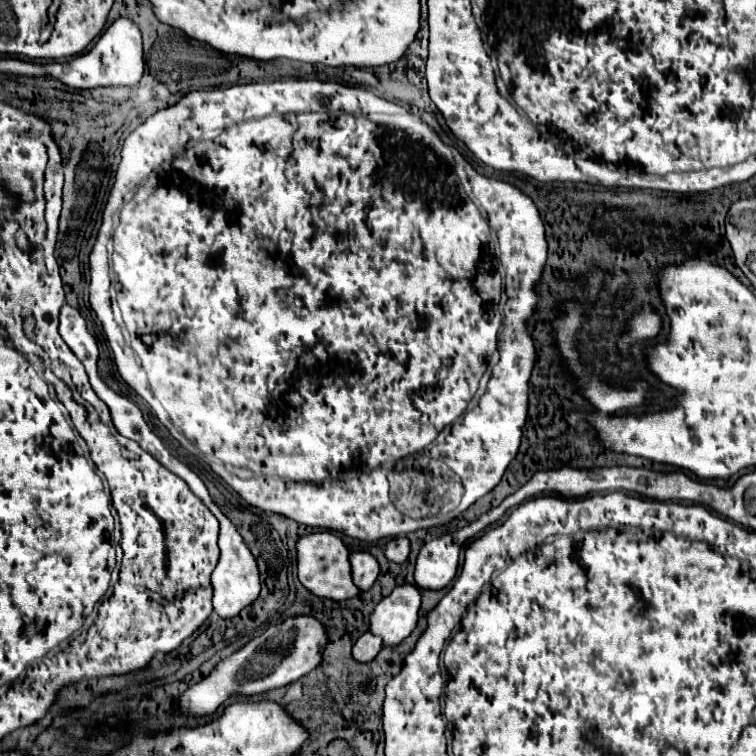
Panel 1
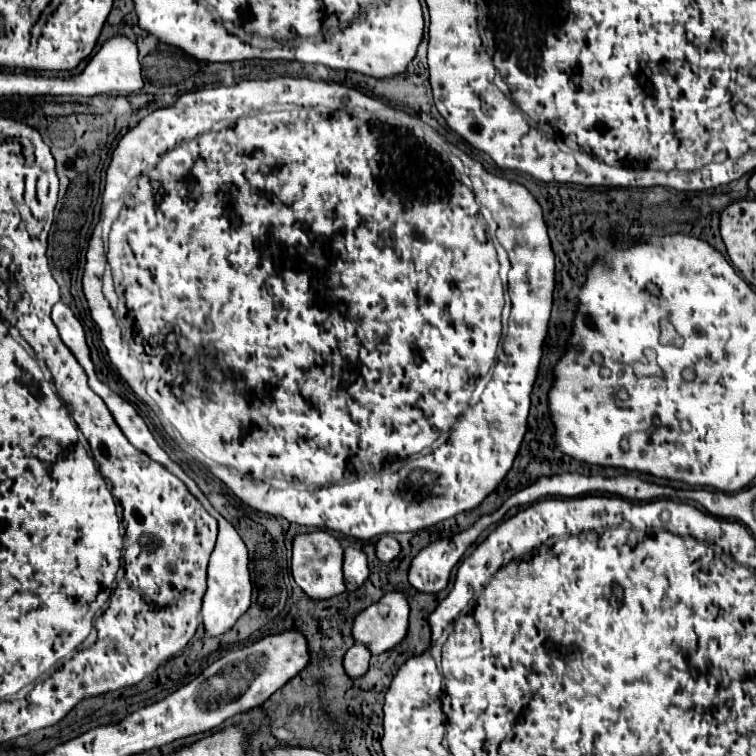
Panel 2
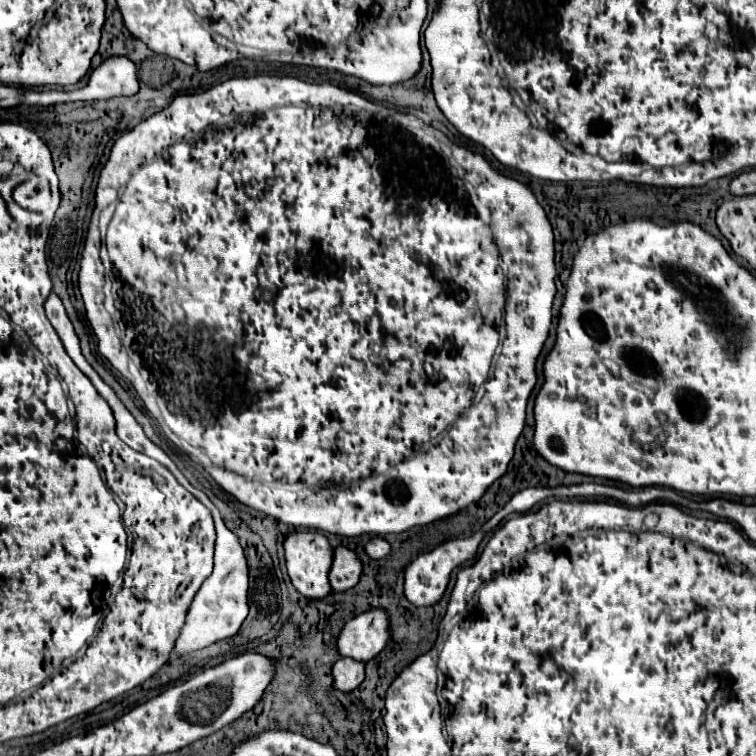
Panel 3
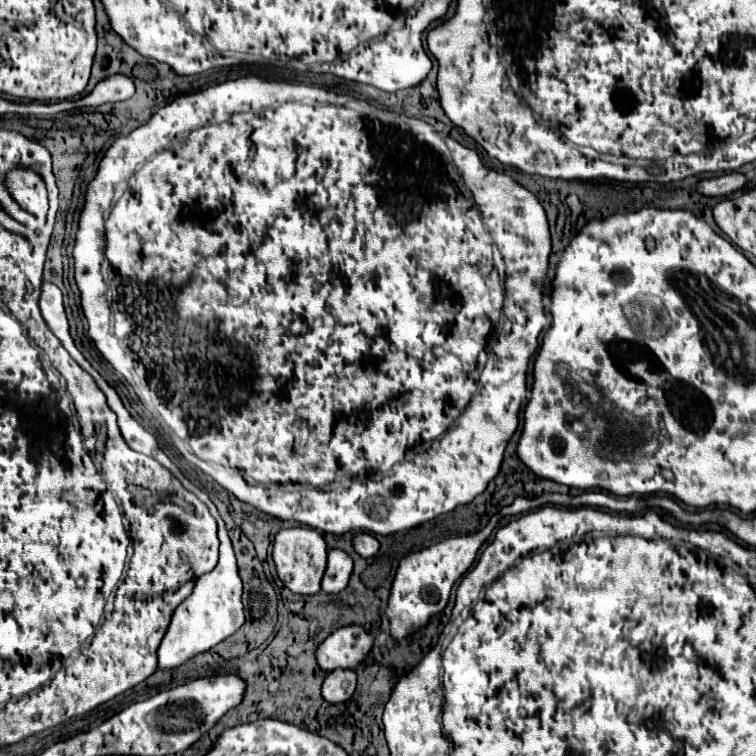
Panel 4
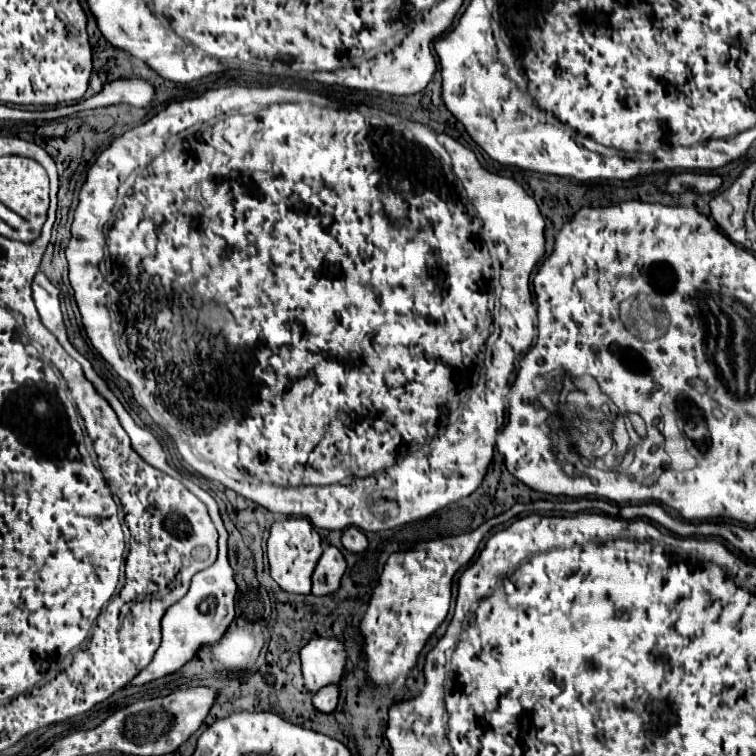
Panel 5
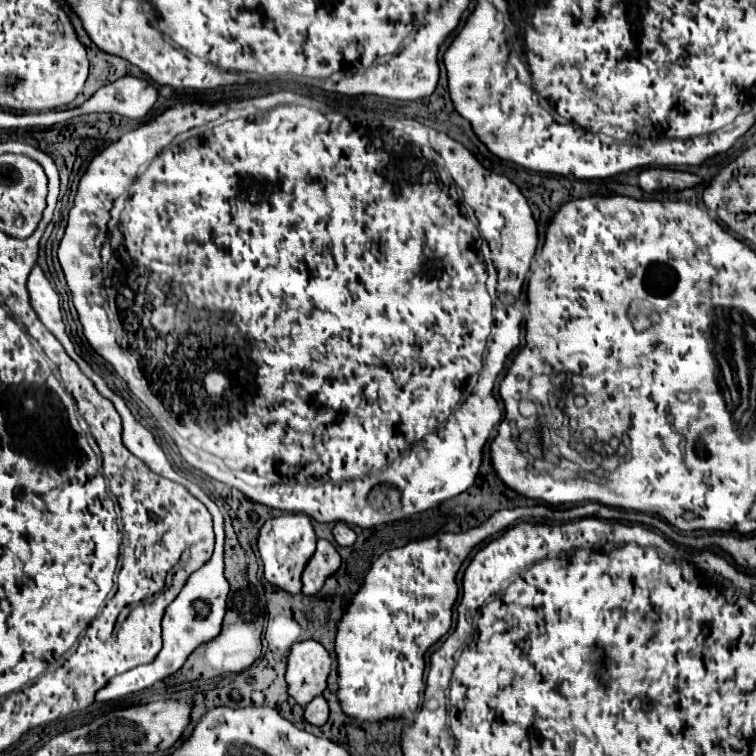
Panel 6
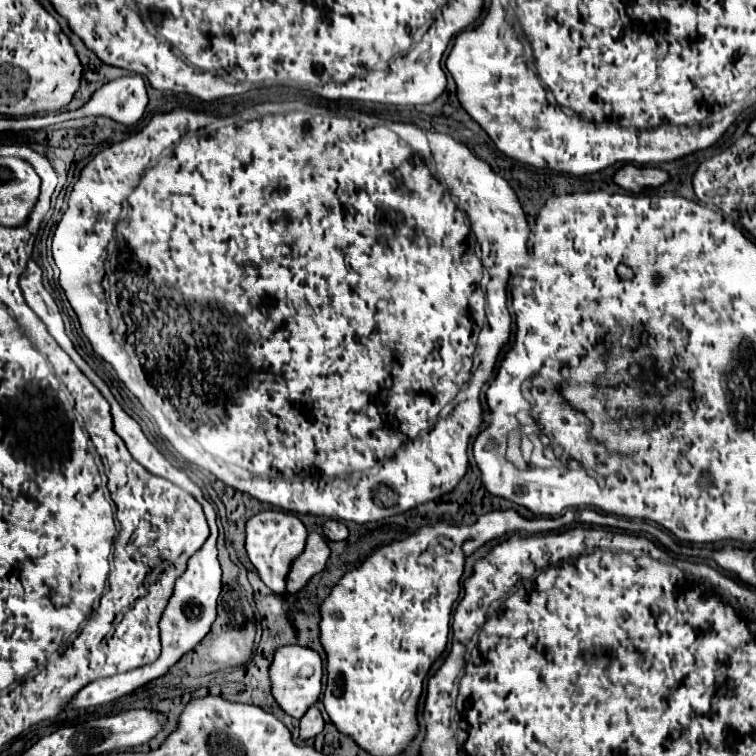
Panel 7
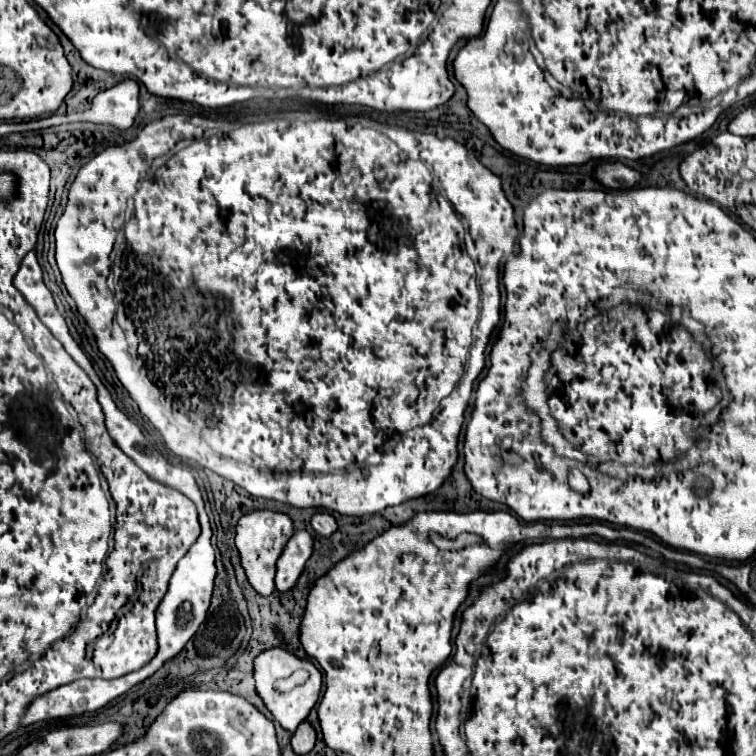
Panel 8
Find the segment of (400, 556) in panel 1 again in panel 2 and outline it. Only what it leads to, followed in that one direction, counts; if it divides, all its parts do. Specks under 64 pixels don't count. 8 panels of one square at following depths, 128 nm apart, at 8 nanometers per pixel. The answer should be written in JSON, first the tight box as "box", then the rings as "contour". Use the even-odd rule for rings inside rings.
{"box":[376,536,400,562],"contour":[[[382,536],[376,544],[376,556],[382,560],[382,562],[392,562],[398,554],[400,554],[400,544],[396,538],[392,536]]]}

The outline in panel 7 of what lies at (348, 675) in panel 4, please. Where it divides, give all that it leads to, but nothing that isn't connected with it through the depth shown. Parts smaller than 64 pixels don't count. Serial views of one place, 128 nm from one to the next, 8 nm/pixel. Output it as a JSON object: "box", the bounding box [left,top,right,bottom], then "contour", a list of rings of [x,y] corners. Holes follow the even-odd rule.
{"box":[300,706,324,738],"contour":[[[310,706],[310,710],[300,718],[300,738],[314,738],[322,732],[324,718],[316,706]]]}

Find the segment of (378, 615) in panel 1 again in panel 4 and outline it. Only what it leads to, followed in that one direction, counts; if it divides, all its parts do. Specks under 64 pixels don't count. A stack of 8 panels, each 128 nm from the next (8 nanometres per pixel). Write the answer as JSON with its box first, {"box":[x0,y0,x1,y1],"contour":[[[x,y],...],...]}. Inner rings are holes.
{"box":[316,626,374,672],"contour":[[[344,626],[330,634],[316,650],[322,670],[332,672],[336,668],[356,668],[366,660],[374,644],[374,638],[362,626]]]}

